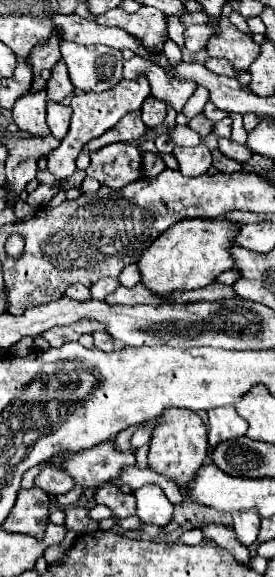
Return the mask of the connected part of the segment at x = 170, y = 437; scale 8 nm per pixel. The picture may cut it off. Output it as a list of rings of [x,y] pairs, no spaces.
[[[169,408],[161,416],[159,428],[153,432],[149,442],[149,470],[155,470],[157,474],[165,476],[167,480],[179,484],[189,484],[195,476],[195,472],[203,466],[209,444],[207,444],[207,426],[203,418],[197,412],[187,412],[179,408]]]

